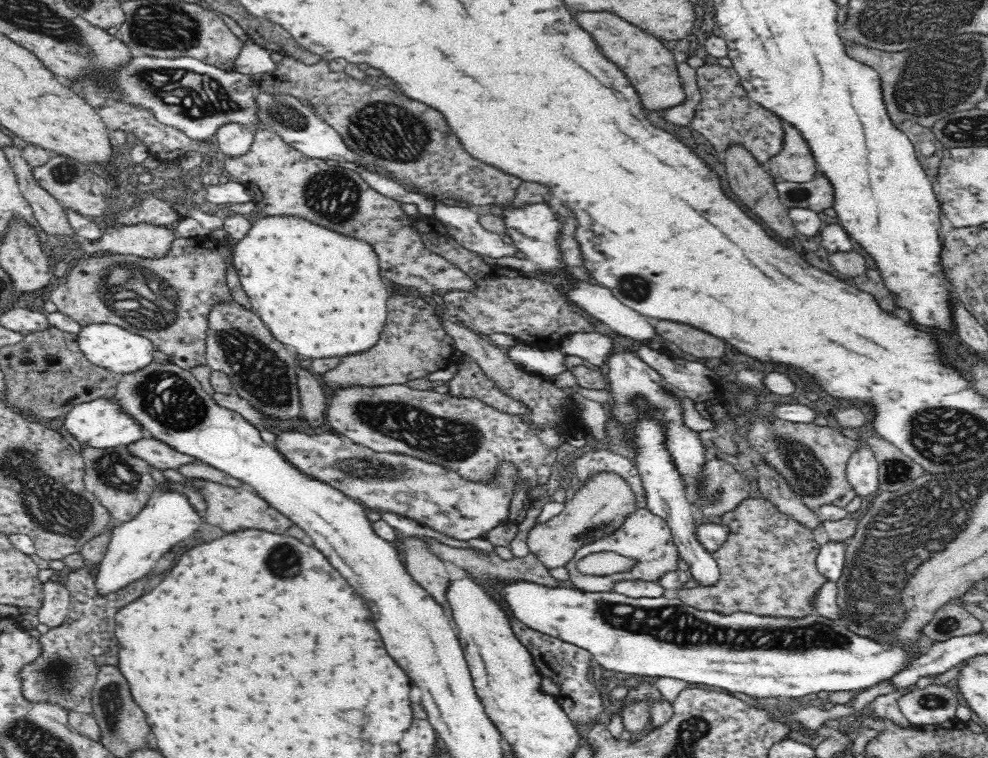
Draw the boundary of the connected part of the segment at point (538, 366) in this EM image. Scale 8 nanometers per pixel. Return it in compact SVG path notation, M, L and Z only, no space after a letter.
M516 344L512 348L506 348L504 352L518 368L530 374L554 378L566 372L566 356L562 354L562 350L540 350L540 348Z

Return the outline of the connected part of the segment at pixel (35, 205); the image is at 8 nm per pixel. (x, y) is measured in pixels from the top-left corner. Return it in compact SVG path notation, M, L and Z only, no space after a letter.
M4 148L16 176L18 176L18 186L26 200L30 202L38 222L44 226L48 234L60 234L60 236L70 236L76 240L76 230L70 224L68 212L60 200L56 200L48 190L44 190L36 178L34 178L34 168L26 164L22 158L22 150L18 148Z

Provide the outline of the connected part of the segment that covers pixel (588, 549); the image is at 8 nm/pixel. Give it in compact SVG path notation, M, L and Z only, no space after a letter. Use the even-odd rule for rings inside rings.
M640 508L638 512L634 512L626 520L626 526L622 526L622 530L618 530L614 536L610 536L606 540L600 540L600 542L594 542L594 544L588 544L588 546L576 550L576 554L568 560L568 570L570 570L570 576L572 576L572 582L574 582L576 590L580 590L580 592L598 592L600 594L600 592L614 592L618 582L658 582L668 572L676 572L678 570L680 558L682 558L680 548L676 546L672 530L666 524L666 520L660 518L658 514L650 512L648 508ZM608 550L616 552L616 554L622 554L626 558L638 560L638 566L632 572L626 572L622 576L620 574L608 576L608 582L586 582L586 576L582 576L582 572L574 568L576 560L582 560L584 556L588 556L592 552L608 552Z

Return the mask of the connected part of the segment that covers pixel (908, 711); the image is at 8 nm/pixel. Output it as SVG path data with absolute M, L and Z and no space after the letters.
M928 686L926 690L914 690L900 700L900 710L904 716L914 724L914 726L946 726L946 722L956 718L956 708L958 708L956 694L948 686Z

